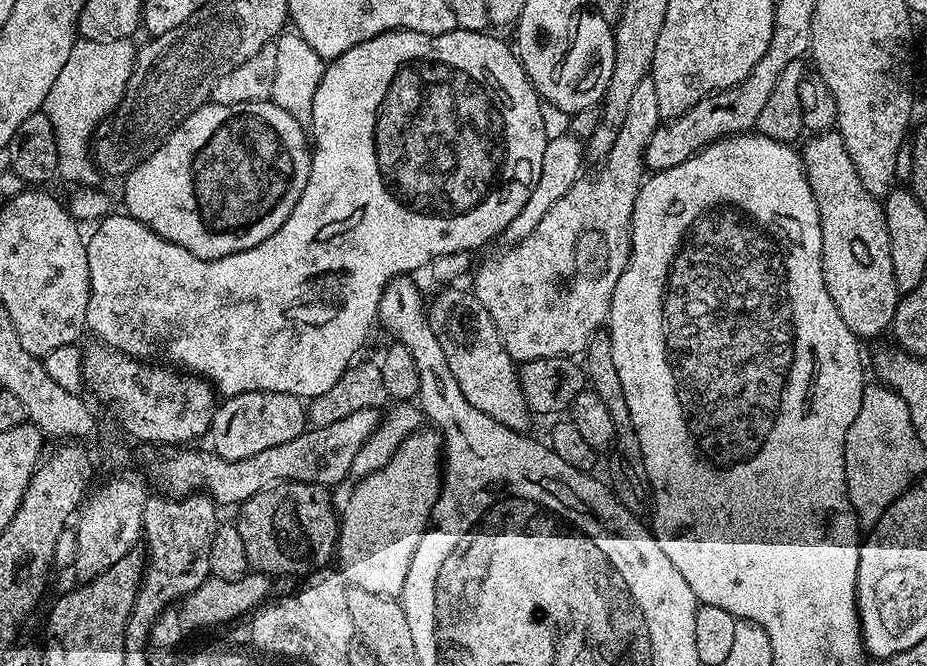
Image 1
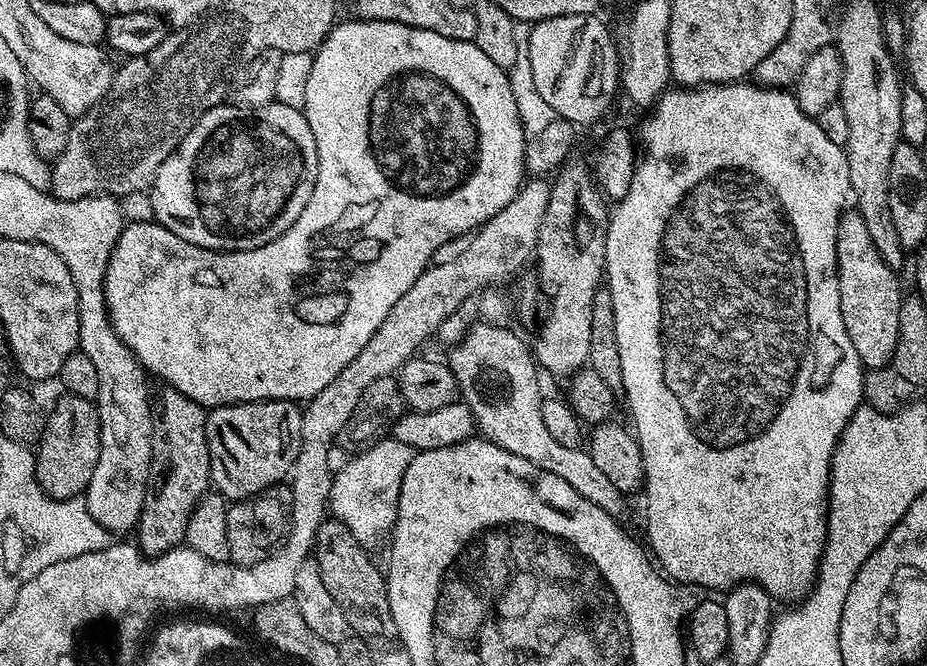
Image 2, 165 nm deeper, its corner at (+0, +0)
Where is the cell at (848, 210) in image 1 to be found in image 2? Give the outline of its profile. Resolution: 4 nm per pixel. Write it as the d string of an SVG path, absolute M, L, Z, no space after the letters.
M845 211L838 222L836 243L836 277L842 322L854 345L854 354L858 354L861 364L868 370L888 365L890 358L894 358L894 346L898 346L898 310L902 291L896 276L893 268L882 262L878 250L874 250L874 242L870 242L866 222L862 222L859 212Z

